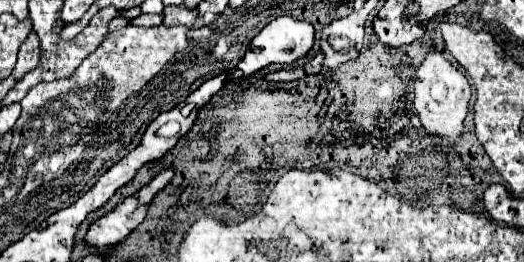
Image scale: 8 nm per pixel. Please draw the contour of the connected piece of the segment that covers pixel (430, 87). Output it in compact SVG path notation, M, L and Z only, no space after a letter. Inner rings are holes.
M431 50L423 64L417 70L415 78L414 107L419 115L423 130L427 134L445 134L451 138L451 126L463 126L463 120L467 116L467 104L471 98L471 86L467 78L451 66L441 52Z

